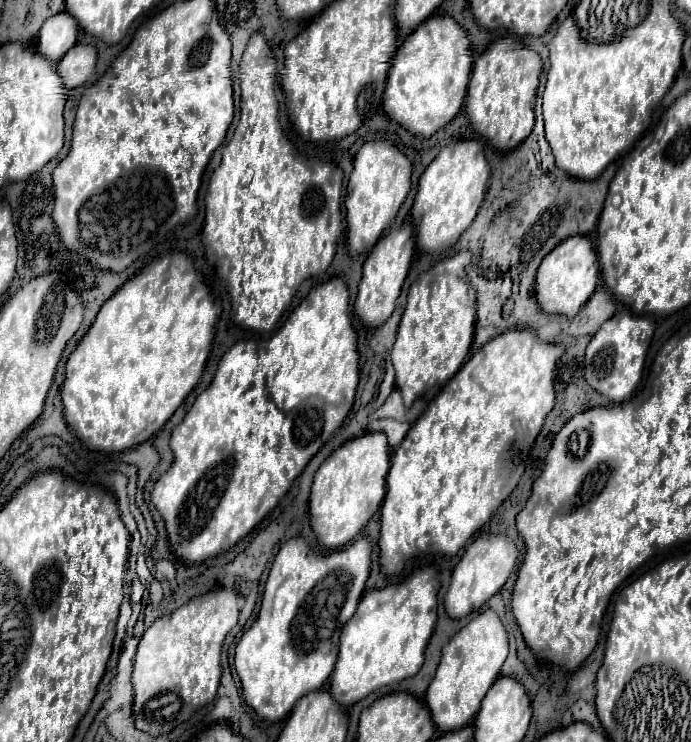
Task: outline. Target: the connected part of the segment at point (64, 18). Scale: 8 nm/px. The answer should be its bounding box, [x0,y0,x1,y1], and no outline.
[38,11,78,61]

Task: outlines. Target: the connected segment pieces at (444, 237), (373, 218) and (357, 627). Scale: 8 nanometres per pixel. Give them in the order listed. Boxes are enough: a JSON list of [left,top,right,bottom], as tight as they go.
[[412,139,492,253],[346,141,412,255],[330,565,438,707]]

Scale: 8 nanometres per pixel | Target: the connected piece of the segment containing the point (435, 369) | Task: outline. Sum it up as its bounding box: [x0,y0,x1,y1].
[392,251,476,405]

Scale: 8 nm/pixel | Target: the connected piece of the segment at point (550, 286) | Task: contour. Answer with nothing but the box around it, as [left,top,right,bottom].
[536,235,600,317]

